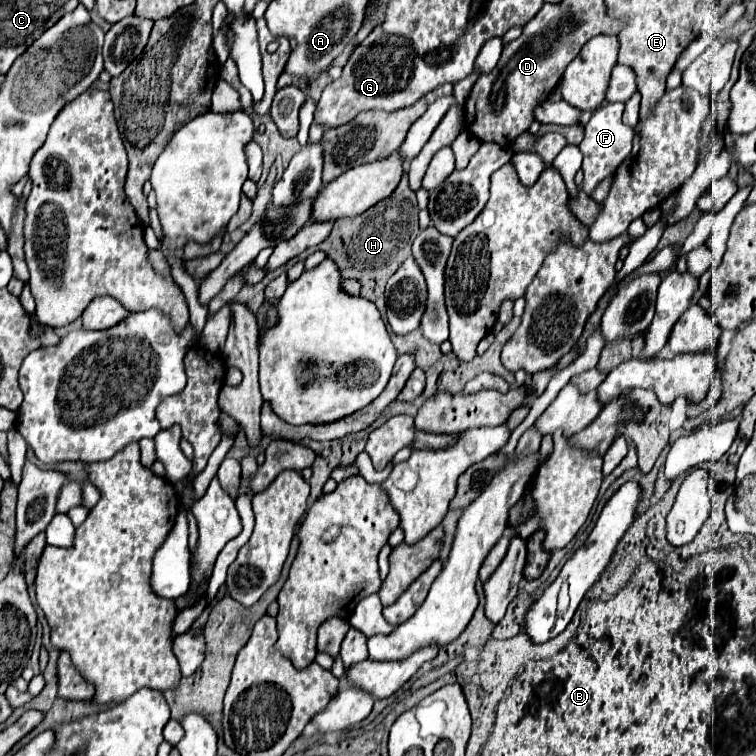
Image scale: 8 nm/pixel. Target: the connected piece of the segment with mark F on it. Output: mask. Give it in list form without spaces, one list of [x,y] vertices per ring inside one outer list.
[[[605,103],[593,111],[589,123],[585,125],[585,139],[579,145],[579,149],[583,153],[581,169],[585,173],[581,189],[585,193],[591,193],[591,189],[595,189],[595,185],[599,181],[603,181],[605,177],[611,177],[615,173],[615,169],[619,167],[619,163],[631,153],[633,129],[621,121],[621,115],[623,115],[623,103]]]

